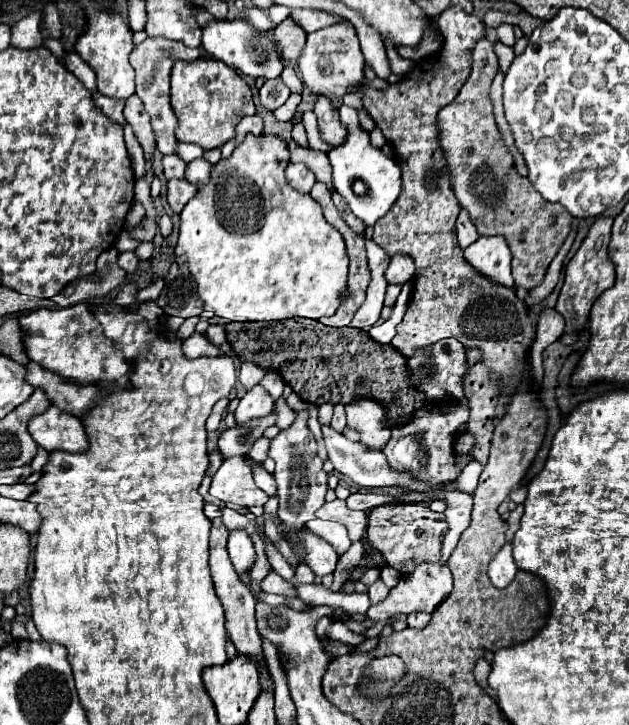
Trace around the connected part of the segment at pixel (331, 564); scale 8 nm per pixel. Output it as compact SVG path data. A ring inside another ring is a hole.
M310 531L302 533L302 541L306 547L306 555L304 555L304 563L316 573L316 575L328 575L336 569L338 563L338 553L320 537L316 537Z

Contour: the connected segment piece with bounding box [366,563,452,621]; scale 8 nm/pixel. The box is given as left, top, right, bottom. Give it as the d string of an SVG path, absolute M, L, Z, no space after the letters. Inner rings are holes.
M420 563L416 565L414 573L400 577L400 583L390 589L388 597L376 605L372 605L368 609L368 617L372 621L386 621L388 617L396 615L396 613L412 613L412 611L424 611L424 613L432 613L452 591L452 573L448 569L446 563Z

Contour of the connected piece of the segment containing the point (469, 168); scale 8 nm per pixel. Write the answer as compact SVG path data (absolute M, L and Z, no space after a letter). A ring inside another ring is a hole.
M478 39L472 49L472 71L456 99L438 113L438 133L444 159L448 163L450 185L460 205L470 213L472 223L482 235L504 235L514 261L512 275L516 287L534 289L564 239L572 229L572 215L560 205L544 201L530 181L514 169L512 155L496 129L492 103L488 97L490 83L498 71L498 59L488 39ZM476 173L476 195L474 195ZM494 183L494 187L492 187Z

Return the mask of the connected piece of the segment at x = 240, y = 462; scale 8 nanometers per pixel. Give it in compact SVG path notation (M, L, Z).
M228 457L214 473L210 495L226 505L264 507L268 495L256 487L246 457Z

